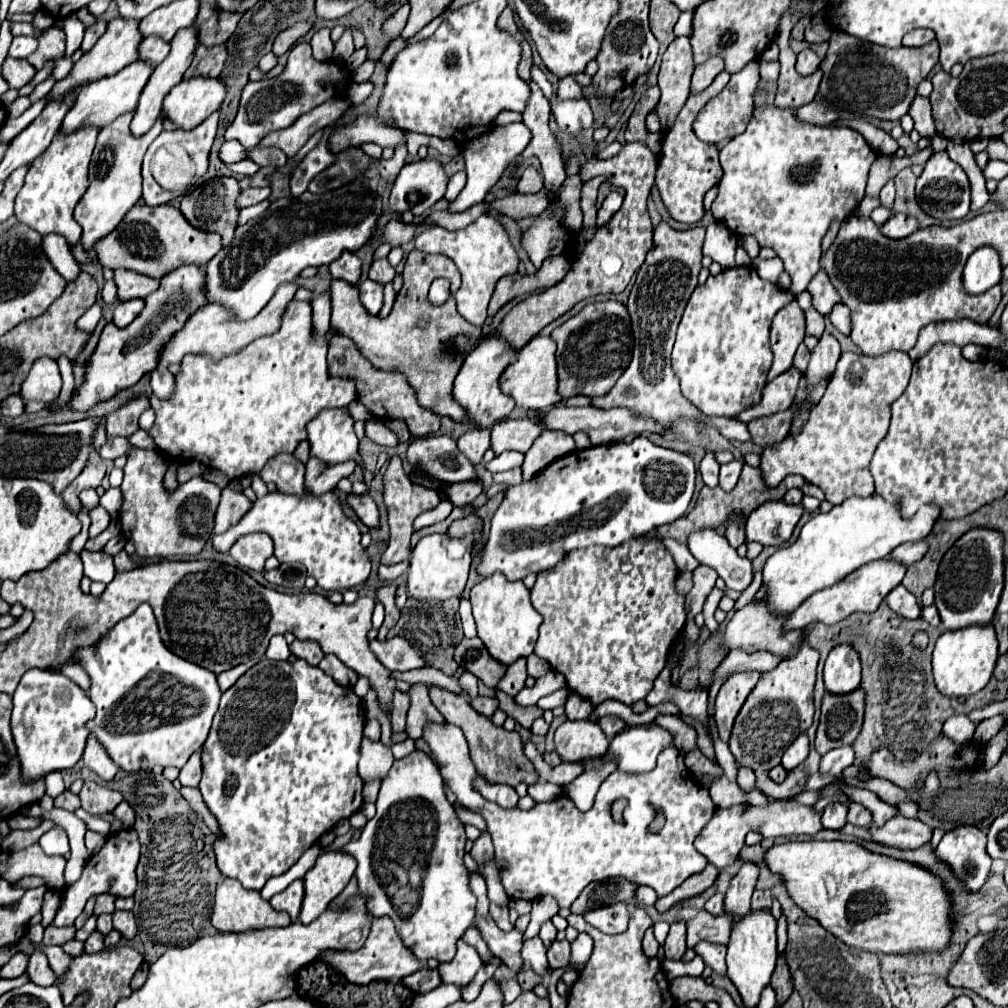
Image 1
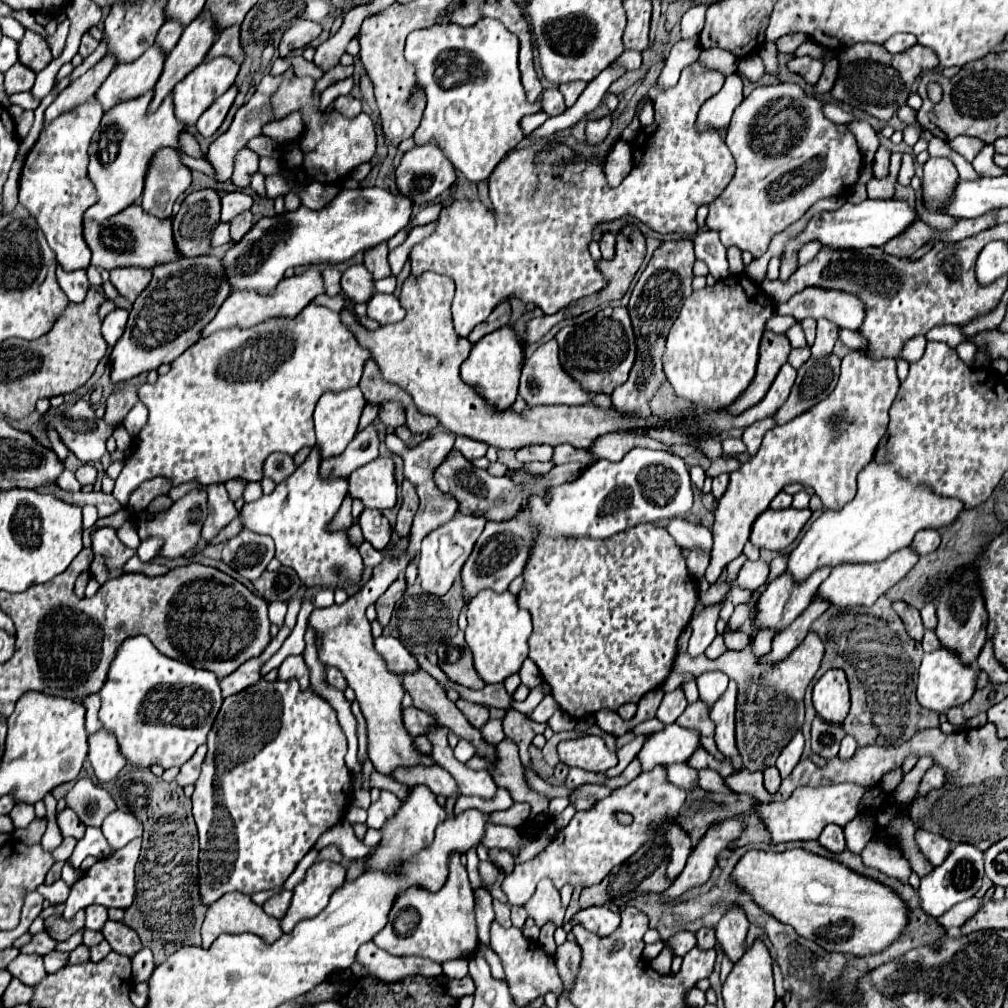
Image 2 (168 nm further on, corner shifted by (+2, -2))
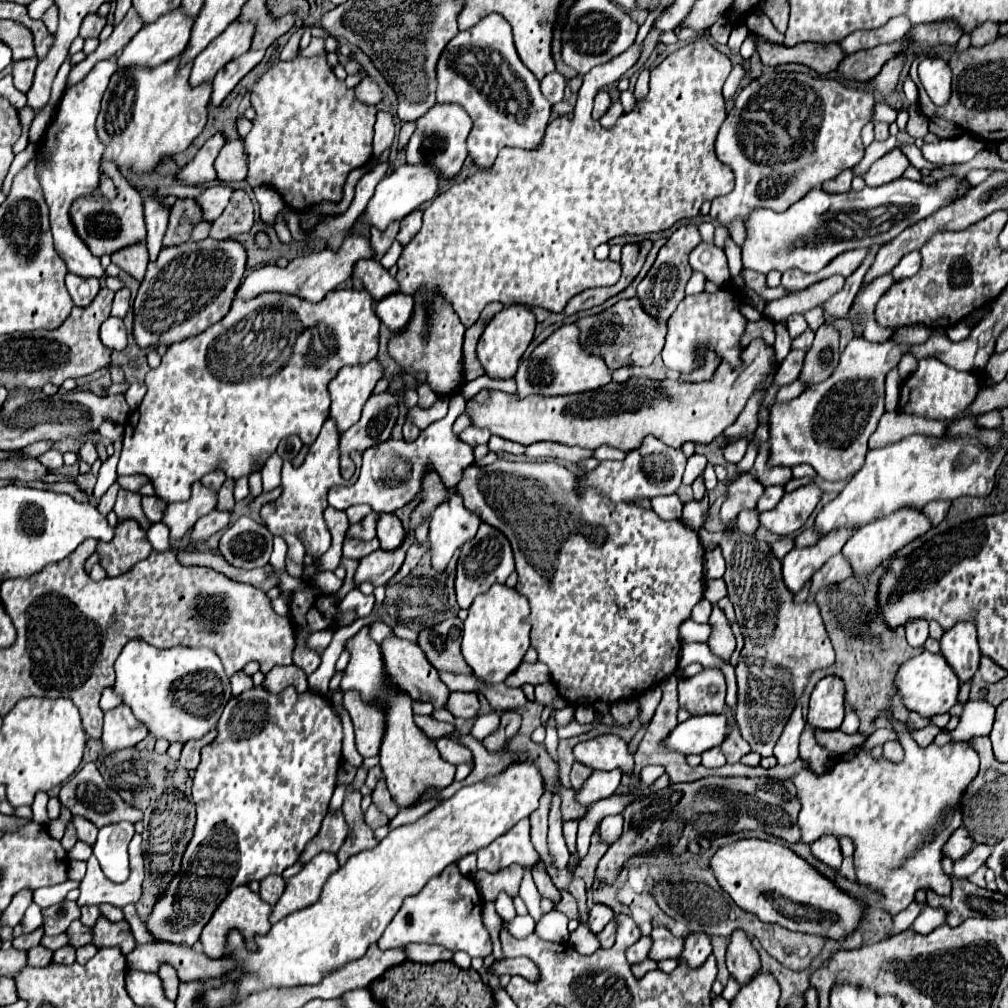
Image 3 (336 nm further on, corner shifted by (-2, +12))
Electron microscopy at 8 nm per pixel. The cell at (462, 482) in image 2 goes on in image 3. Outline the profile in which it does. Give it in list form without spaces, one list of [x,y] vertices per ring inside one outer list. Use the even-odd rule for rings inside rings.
[[[494,461],[486,467],[478,467],[478,465],[466,467],[456,491],[464,497],[466,509],[474,511],[482,523],[500,529],[500,533],[504,533],[506,539],[510,541],[516,561],[516,573],[518,573],[516,591],[528,599],[532,611],[530,643],[538,651],[538,659],[550,667],[552,673],[550,677],[558,685],[556,689],[560,697],[574,705],[584,705],[584,703],[592,705],[596,701],[614,703],[618,699],[634,699],[642,695],[646,689],[658,685],[668,675],[672,675],[678,667],[678,657],[680,657],[678,627],[686,619],[690,619],[692,607],[704,597],[704,547],[700,545],[698,533],[686,527],[682,521],[664,521],[652,509],[644,509],[640,505],[610,505],[610,501],[606,501],[606,497],[598,495],[594,489],[578,495],[576,487],[578,487],[578,477],[556,461],[546,461],[546,463]]]

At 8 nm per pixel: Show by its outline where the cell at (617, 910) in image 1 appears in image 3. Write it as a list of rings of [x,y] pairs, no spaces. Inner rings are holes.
[[[594,905],[592,911],[588,913],[588,929],[594,935],[598,935],[612,917],[614,917],[614,913],[606,905]]]

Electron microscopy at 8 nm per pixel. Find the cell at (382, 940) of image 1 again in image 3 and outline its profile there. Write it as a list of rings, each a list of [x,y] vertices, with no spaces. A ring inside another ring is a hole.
[[[408,945],[406,947],[408,959],[410,961],[418,961],[418,963],[438,963],[438,961],[450,961],[452,959],[452,951],[440,947],[440,945]]]

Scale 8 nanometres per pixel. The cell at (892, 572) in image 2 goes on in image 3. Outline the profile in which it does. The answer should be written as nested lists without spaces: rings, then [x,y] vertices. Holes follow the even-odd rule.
[[[898,509],[898,513],[890,513],[890,517],[882,517],[882,519],[884,521],[872,521],[870,525],[858,529],[842,549],[844,557],[852,563],[852,569],[858,577],[866,577],[874,567],[890,559],[898,549],[902,549],[912,539],[924,535],[932,527],[930,519],[918,509]]]

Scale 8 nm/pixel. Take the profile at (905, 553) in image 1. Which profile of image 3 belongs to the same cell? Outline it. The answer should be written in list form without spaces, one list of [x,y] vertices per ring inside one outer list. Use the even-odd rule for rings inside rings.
[[[932,501],[932,503],[926,505],[926,509],[922,509],[922,511],[930,517],[932,525],[938,525],[938,523],[946,517],[948,509],[950,509],[950,501]]]

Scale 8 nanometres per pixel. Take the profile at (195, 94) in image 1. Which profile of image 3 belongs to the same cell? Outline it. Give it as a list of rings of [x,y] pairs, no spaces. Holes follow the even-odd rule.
[[[234,21],[218,41],[212,41],[196,59],[190,75],[190,85],[200,85],[204,81],[212,81],[218,69],[222,69],[234,57],[246,53],[250,49],[252,37],[256,33],[254,21]]]

